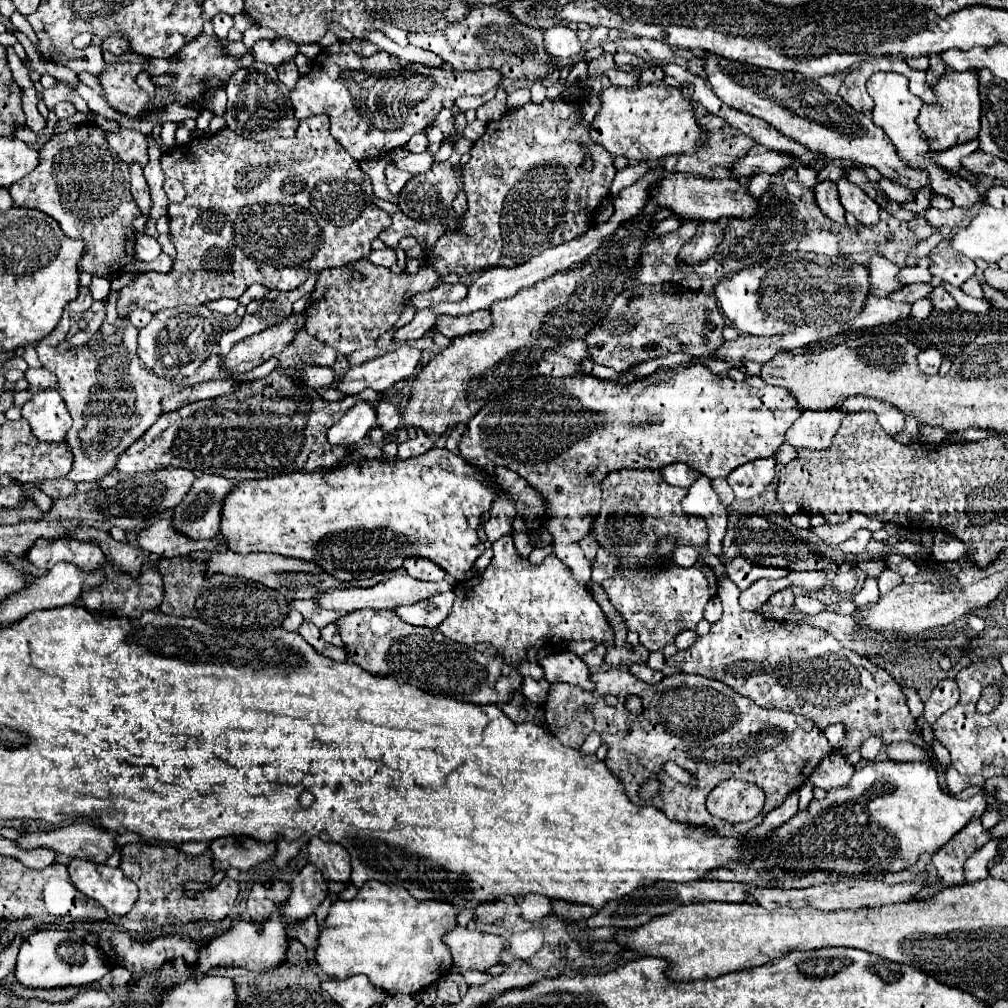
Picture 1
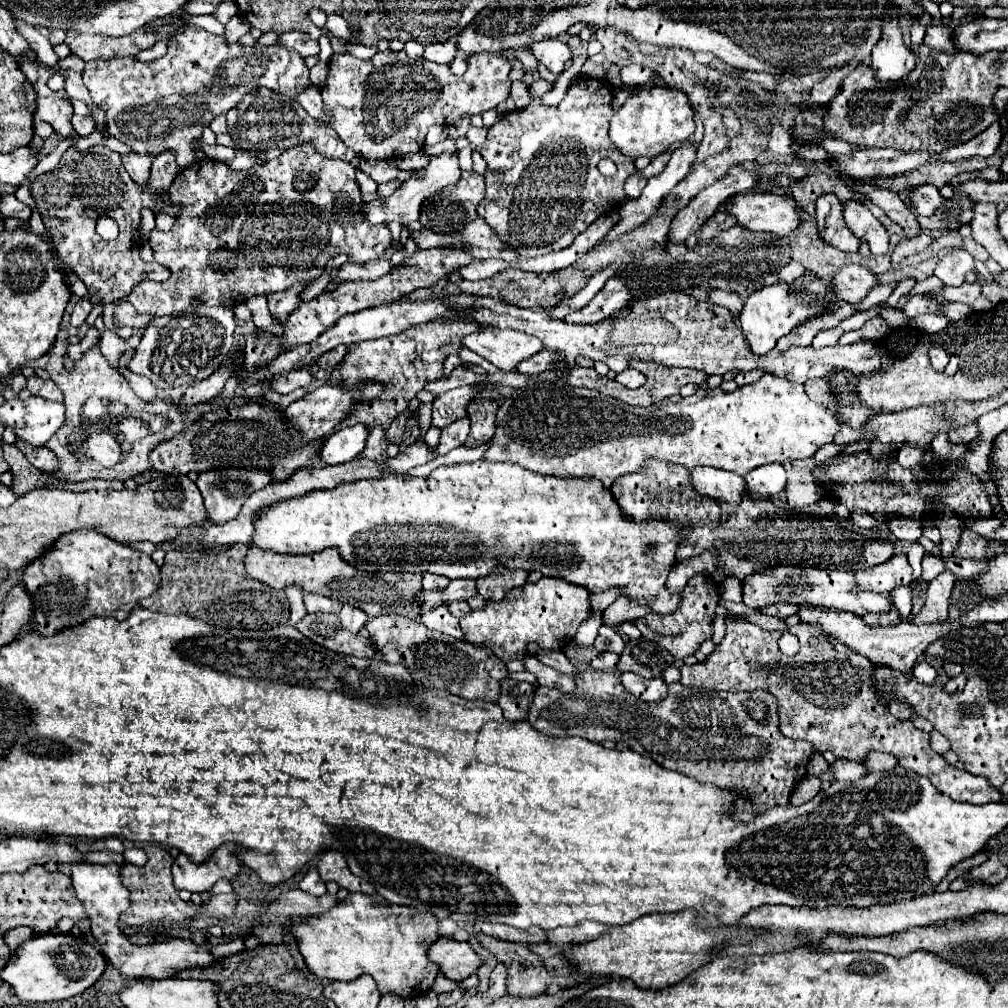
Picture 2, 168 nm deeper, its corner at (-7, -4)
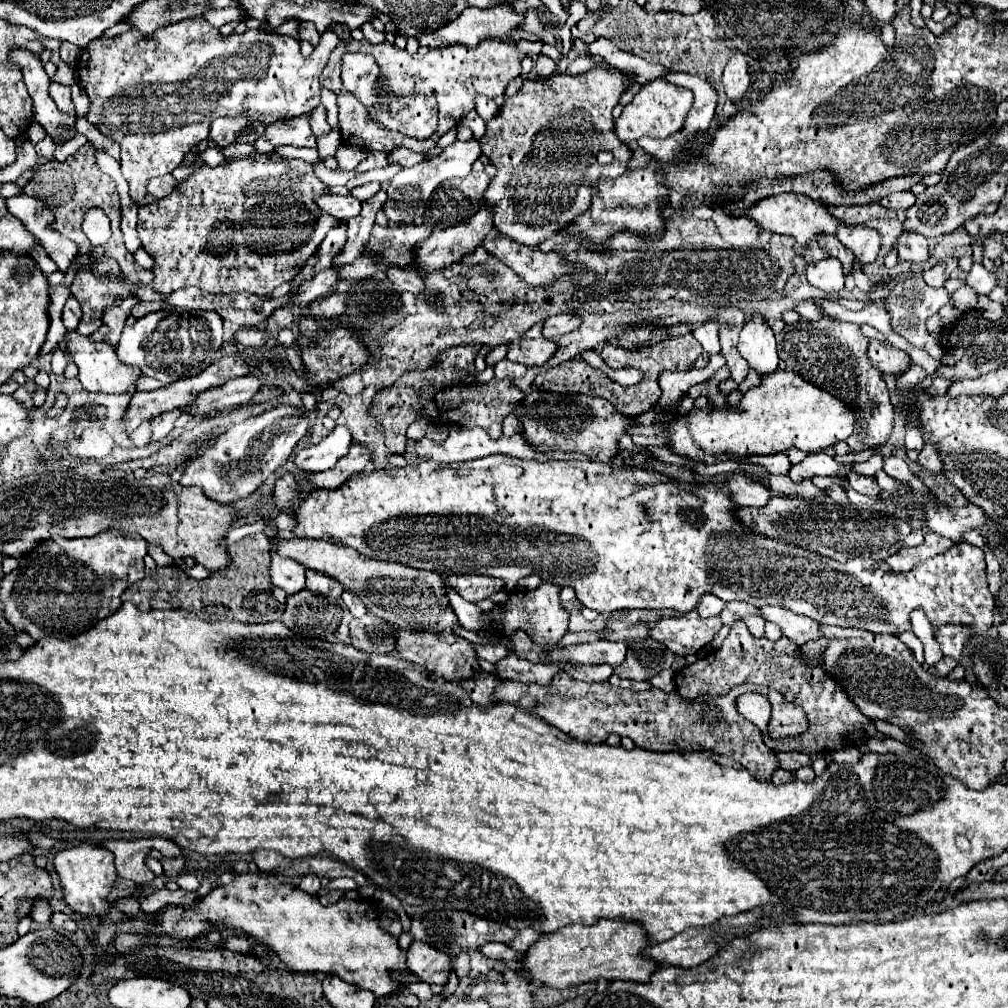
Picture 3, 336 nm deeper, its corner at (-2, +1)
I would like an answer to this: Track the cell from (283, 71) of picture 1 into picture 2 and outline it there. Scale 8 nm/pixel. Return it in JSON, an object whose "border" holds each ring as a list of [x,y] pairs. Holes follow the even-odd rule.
{"border":[[[315,84],[305,86],[305,88],[295,96],[295,100],[305,108],[305,112],[307,112],[311,118],[315,118],[315,120],[327,124],[327,118],[325,118],[325,114],[323,114],[321,92],[319,92],[319,88],[317,88]]]}

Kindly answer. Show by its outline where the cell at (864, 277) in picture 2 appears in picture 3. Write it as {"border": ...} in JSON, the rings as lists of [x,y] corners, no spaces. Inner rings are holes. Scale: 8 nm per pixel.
{"border":[[[824,259],[818,263],[808,265],[806,269],[806,279],[812,287],[818,287],[826,293],[842,291],[844,289],[844,273],[842,273],[842,263],[838,259]]]}

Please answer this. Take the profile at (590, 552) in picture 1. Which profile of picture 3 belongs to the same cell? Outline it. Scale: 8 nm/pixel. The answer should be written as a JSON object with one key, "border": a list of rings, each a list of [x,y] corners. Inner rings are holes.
{"border":[[[492,455],[492,457],[482,457],[474,461],[464,461],[464,463],[432,463],[432,461],[416,461],[410,463],[402,469],[388,467],[386,471],[370,471],[370,473],[360,473],[354,475],[348,483],[344,483],[338,489],[316,489],[310,493],[310,497],[300,505],[300,509],[294,513],[296,515],[296,527],[294,533],[302,539],[326,539],[330,543],[340,543],[346,547],[354,547],[366,557],[372,559],[386,559],[386,561],[396,561],[404,563],[408,567],[416,569],[428,569],[428,571],[438,571],[440,575],[448,577],[454,573],[480,573],[488,577],[500,577],[506,579],[508,589],[516,587],[516,581],[528,575],[538,575],[542,581],[550,581],[558,587],[570,585],[576,591],[576,597],[582,605],[598,611],[598,613],[612,613],[616,609],[674,609],[680,613],[688,613],[698,607],[700,597],[704,593],[712,593],[720,597],[722,601],[744,601],[752,603],[756,607],[764,605],[780,605],[786,607],[794,613],[806,615],[812,621],[824,623],[824,625],[838,625],[838,627],[856,627],[856,629],[866,629],[872,633],[884,633],[884,635],[900,635],[904,631],[912,631],[910,627],[910,611],[922,609],[928,615],[928,621],[932,623],[932,635],[936,637],[936,631],[942,625],[968,625],[976,635],[986,633],[994,625],[994,597],[988,591],[988,581],[986,581],[986,561],[984,561],[984,551],[980,547],[974,547],[966,541],[952,545],[946,553],[936,555],[928,561],[918,563],[914,569],[906,573],[896,573],[892,571],[886,563],[878,563],[874,559],[864,559],[864,557],[850,557],[848,561],[840,563],[828,557],[822,557],[810,549],[802,549],[790,543],[784,543],[780,539],[770,539],[766,535],[754,533],[752,529],[744,527],[740,519],[736,517],[738,505],[730,497],[726,489],[720,489],[714,481],[700,481],[698,487],[692,487],[692,483],[686,481],[674,481],[672,477],[652,471],[652,469],[638,469],[638,467],[618,467],[612,463],[596,463],[596,461],[562,461],[562,463],[534,463],[534,461],[522,461],[514,459],[508,455]]]}

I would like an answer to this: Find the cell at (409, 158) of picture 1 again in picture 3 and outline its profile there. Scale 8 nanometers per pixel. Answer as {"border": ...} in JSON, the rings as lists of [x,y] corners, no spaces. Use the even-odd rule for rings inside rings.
{"border":[[[314,163],[314,173],[316,173],[316,177],[328,187],[345,186],[346,181],[356,175],[356,171],[348,171],[348,173],[346,173],[346,171],[326,169],[324,163]]]}

